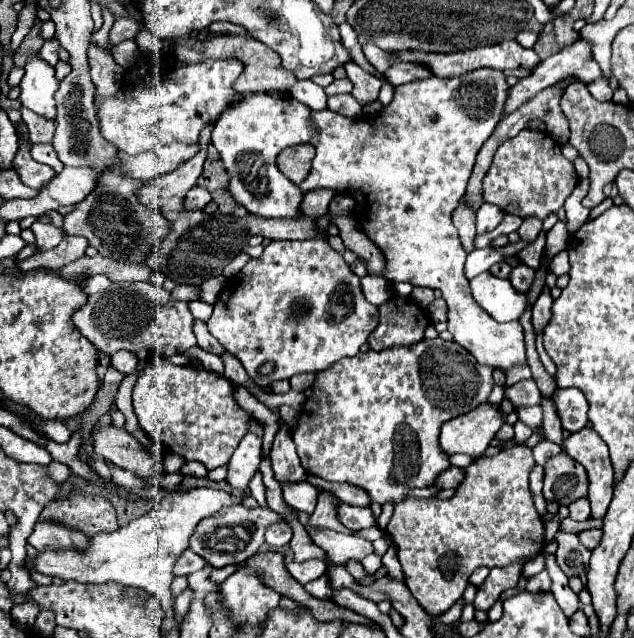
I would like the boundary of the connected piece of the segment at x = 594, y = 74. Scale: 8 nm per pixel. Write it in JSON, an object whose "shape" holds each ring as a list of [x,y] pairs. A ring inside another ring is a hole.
{"shape":[[[580,38],[580,40],[576,40],[576,44],[572,44],[572,48],[564,48],[564,50],[560,50],[558,54],[554,54],[554,56],[546,58],[544,62],[540,62],[540,64],[534,68],[532,76],[518,80],[518,84],[516,84],[514,88],[510,88],[510,94],[508,94],[508,100],[506,100],[506,114],[510,114],[510,112],[514,112],[516,108],[520,108],[520,104],[532,100],[532,96],[536,96],[540,90],[544,90],[544,88],[548,88],[548,86],[554,86],[556,82],[560,82],[560,80],[564,80],[564,78],[568,78],[568,76],[578,78],[578,80],[590,84],[590,82],[596,80],[600,74],[602,74],[602,72],[600,72],[600,66],[594,62],[594,56],[592,56],[592,46],[588,44],[588,40]]]}

